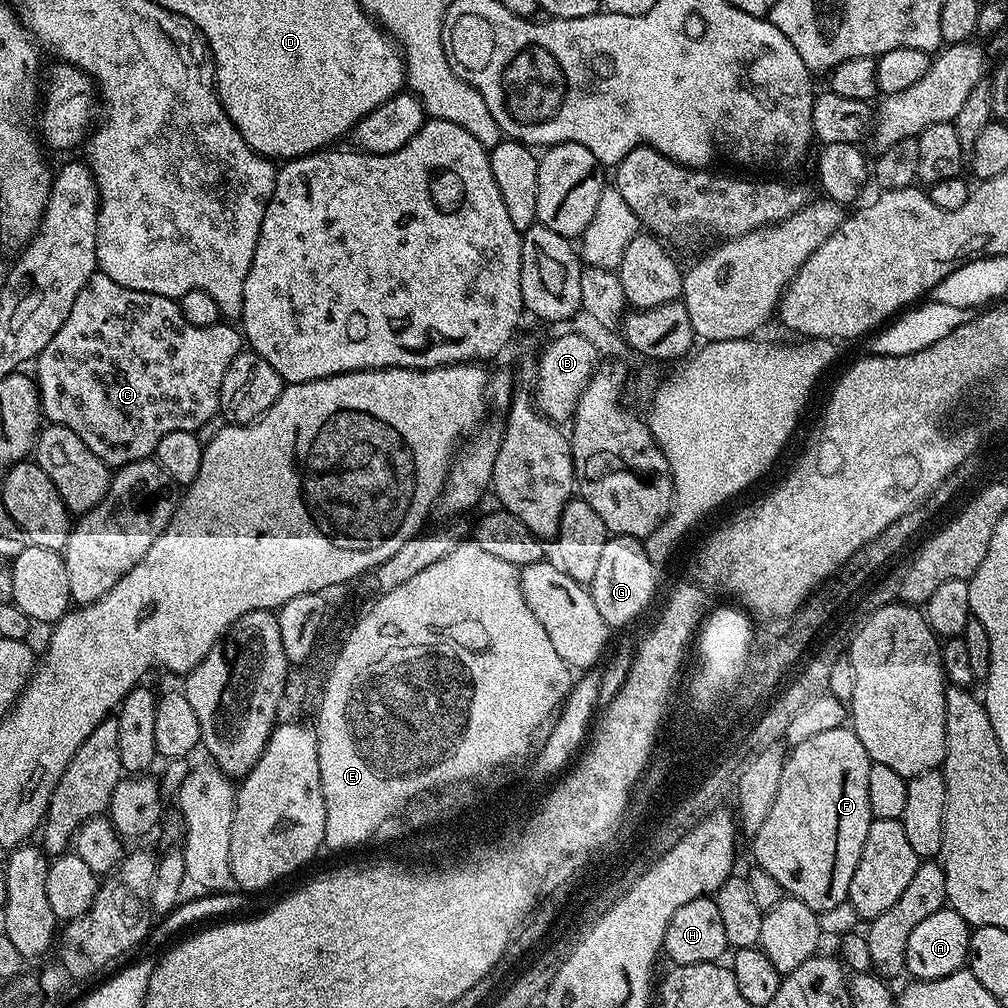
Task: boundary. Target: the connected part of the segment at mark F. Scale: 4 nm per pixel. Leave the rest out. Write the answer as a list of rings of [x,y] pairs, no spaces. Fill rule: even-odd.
[[[848,726],[826,730],[802,742],[787,753],[778,798],[774,798],[774,806],[770,806],[770,814],[766,814],[766,822],[762,822],[758,834],[751,837],[752,852],[759,868],[771,874],[787,895],[806,902],[806,906],[818,914],[848,899],[850,878],[854,878],[854,870],[858,866],[858,858],[862,858],[862,846],[866,846],[866,834],[873,821],[869,797],[872,764],[866,754],[866,746],[858,742],[858,734]]]

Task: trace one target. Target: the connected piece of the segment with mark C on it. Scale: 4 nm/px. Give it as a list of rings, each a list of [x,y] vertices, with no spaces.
[[[97,274],[82,286],[78,298],[74,298],[70,318],[62,322],[62,330],[46,342],[34,361],[40,410],[48,424],[74,430],[104,464],[118,469],[130,462],[149,459],[166,434],[174,434],[174,430],[199,433],[203,424],[217,419],[222,378],[240,351],[239,327],[228,322],[190,326],[182,318],[180,305],[173,297],[130,290],[118,286],[114,278]]]

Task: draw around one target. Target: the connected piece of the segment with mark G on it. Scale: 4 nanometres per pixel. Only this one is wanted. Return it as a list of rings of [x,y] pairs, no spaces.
[[[609,535],[590,585],[594,606],[598,606],[598,614],[602,614],[609,629],[624,628],[631,620],[638,619],[647,610],[648,603],[656,596],[656,571],[657,565],[648,557],[648,549],[637,537]]]

